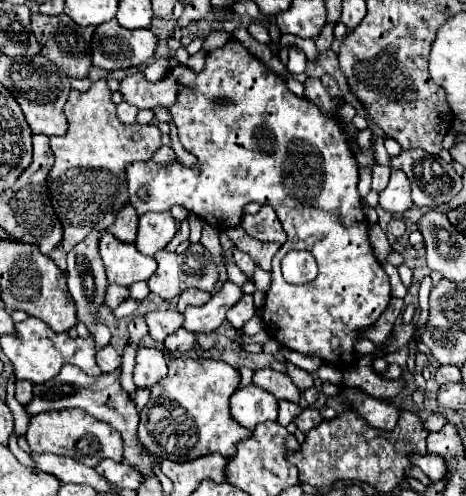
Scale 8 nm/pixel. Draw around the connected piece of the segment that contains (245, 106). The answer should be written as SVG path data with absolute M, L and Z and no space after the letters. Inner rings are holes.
M230 39L224 48L206 54L206 66L200 74L194 74L186 66L174 68L166 78L148 82L142 72L132 74L120 82L120 92L126 102L142 108L154 108L164 104L178 128L180 142L186 152L198 158L198 164L188 168L175 160L168 165L148 162L132 162L126 168L130 204L138 214L164 212L172 206L182 206L194 212L204 222L218 230L234 228L240 224L244 206L250 202L268 204L276 210L278 220L288 236L282 248L272 260L272 286L266 292L262 310L264 330L278 344L308 356L318 356L322 362L344 370L356 362L354 344L360 332L370 328L390 302L390 280L374 256L368 220L362 212L360 194L356 190L356 158L350 150L350 136L334 114L324 114L316 104L306 98L294 96L284 80L256 60L242 44ZM216 98L226 98L228 106L216 106ZM140 186L150 186L150 198L144 202L136 196ZM292 250L308 250L318 262L318 276L302 286L288 284L280 272L280 260Z

